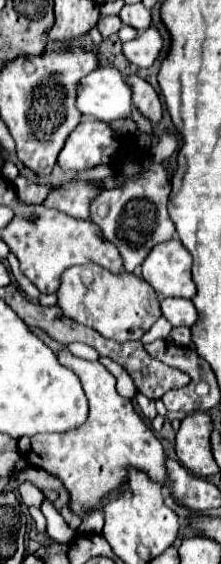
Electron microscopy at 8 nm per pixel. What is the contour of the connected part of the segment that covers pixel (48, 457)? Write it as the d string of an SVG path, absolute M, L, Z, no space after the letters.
M63 349L57 353L57 359L61 365L69 367L81 381L83 385L83 391L89 399L89 417L87 421L77 427L77 429L71 429L67 433L43 433L43 435L31 435L31 437L21 437L19 439L19 451L21 455L33 465L33 467L39 467L39 469L45 469L49 471L51 475L57 475L67 491L71 493L71 509L75 513L79 513L81 517L87 517L87 507L97 507L101 509L103 505L99 505L99 499L105 495L105 493L117 493L121 483L125 481L127 477L127 467L137 467L141 471L145 471L153 481L159 481L163 483L165 481L165 451L163 451L163 445L157 441L155 433L145 425L145 421L141 419L141 415L135 411L133 403L129 399L123 399L117 389L115 389L115 377L99 363L99 361L85 361L85 359L79 359L75 357L71 351Z

